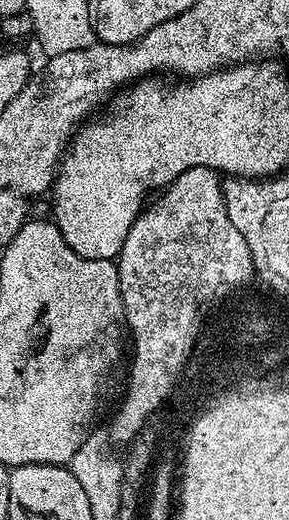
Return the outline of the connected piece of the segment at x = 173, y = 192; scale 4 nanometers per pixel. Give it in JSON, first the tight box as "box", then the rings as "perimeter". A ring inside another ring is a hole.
{"box":[108,167,255,445],"perimeter":[[[193,167],[176,175],[174,182],[157,196],[158,204],[147,206],[132,229],[128,229],[128,237],[116,257],[120,297],[126,307],[126,326],[129,338],[138,342],[138,358],[134,380],[125,386],[126,396],[108,426],[108,434],[115,444],[129,445],[133,442],[149,420],[147,418],[154,415],[163,395],[170,390],[183,359],[190,358],[187,354],[190,342],[200,339],[198,330],[202,327],[202,306],[214,301],[227,288],[242,289],[245,283],[246,287],[255,282],[252,253],[240,229],[236,229],[228,217],[222,184],[219,172],[211,167]]]}

